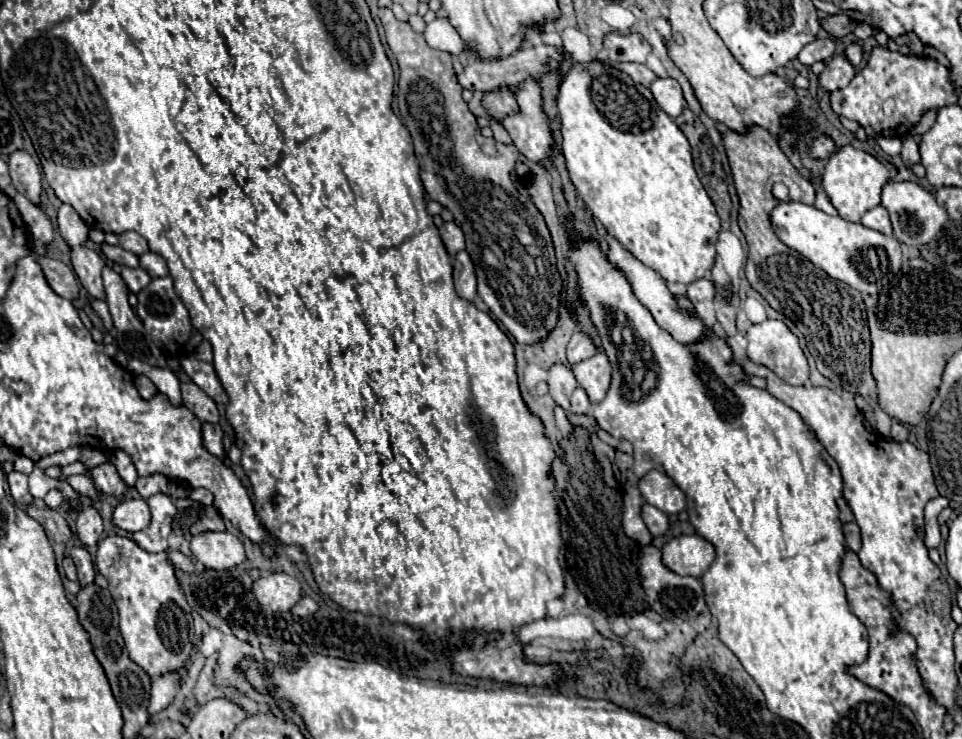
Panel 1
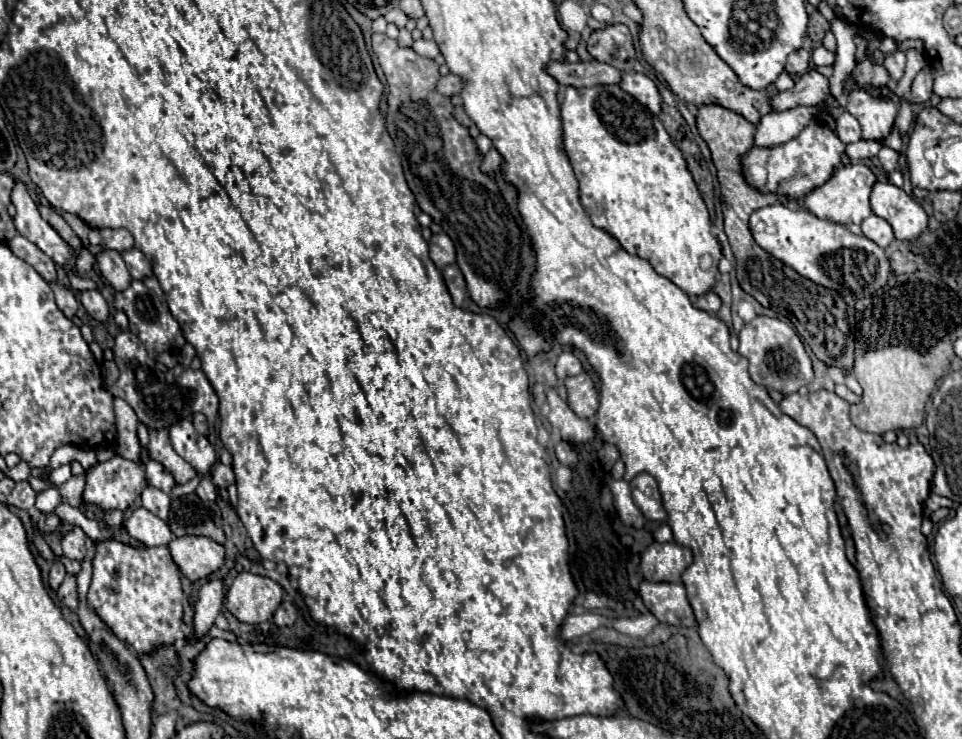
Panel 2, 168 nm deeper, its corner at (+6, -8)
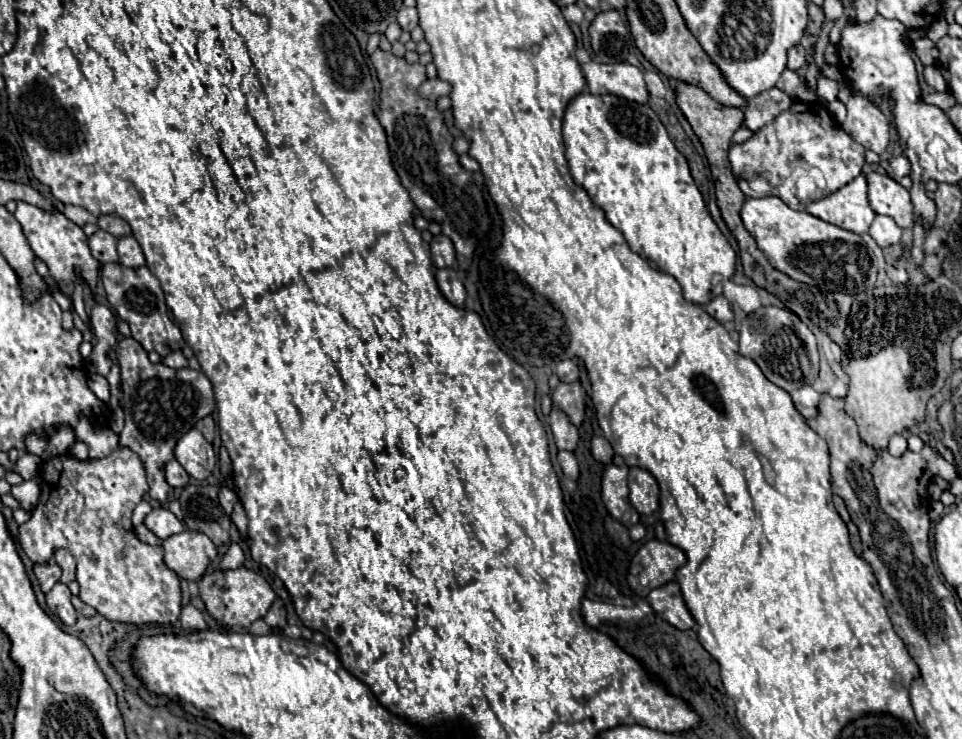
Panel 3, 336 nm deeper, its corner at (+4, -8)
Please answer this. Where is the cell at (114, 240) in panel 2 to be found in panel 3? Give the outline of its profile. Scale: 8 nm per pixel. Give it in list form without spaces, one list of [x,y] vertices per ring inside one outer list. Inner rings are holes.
[[[100,215],[98,217],[98,227],[112,233],[114,237],[124,237],[124,235],[132,233],[130,225],[124,219],[120,219],[118,215]]]

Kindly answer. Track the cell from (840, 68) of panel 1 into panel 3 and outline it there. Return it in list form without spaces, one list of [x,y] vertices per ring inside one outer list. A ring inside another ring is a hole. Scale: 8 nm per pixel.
[[[776,87],[770,91],[764,91],[764,95],[756,95],[752,99],[746,99],[748,107],[744,105],[742,127],[748,125],[750,131],[758,131],[766,123],[770,123],[776,115],[780,115],[780,111],[786,111],[790,107],[790,103],[792,103],[792,99]]]

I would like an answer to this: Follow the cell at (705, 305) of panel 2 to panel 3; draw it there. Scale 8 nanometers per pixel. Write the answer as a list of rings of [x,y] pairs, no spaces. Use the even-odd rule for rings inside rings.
[[[716,297],[714,301],[710,301],[708,305],[704,305],[704,309],[708,311],[708,315],[712,315],[718,323],[728,323],[728,321],[732,321],[734,319],[734,313],[732,313],[732,309],[730,309],[730,303],[728,303],[728,299],[726,297]]]

